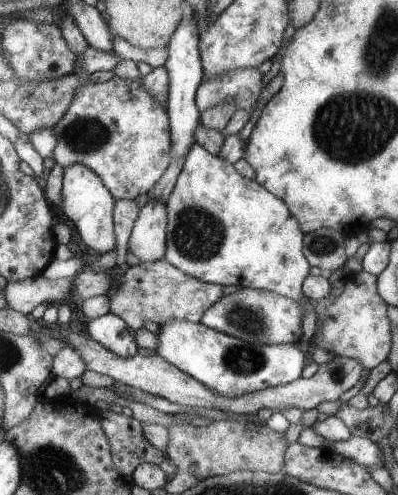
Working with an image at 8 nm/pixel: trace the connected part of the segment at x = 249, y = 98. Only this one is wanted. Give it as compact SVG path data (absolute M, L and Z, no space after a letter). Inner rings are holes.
M257 68L224 72L210 80L203 77L195 93L194 104L199 112L203 112L222 104L226 98L232 98L236 109L250 109L263 88L262 77Z

